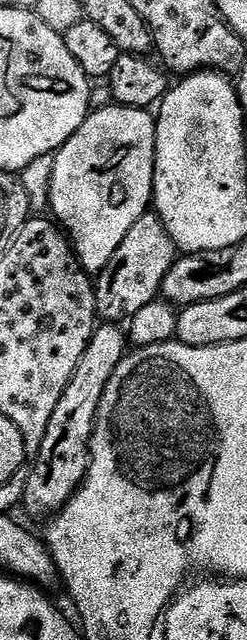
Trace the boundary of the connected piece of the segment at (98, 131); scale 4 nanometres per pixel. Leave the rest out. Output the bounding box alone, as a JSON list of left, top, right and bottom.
[45,103,155,275]

